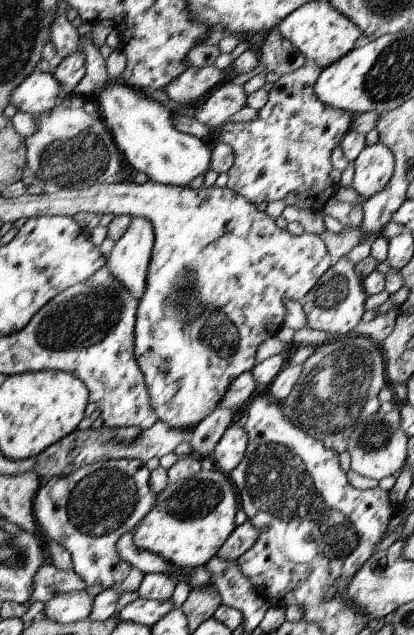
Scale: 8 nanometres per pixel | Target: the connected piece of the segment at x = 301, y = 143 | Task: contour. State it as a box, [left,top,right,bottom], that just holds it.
[217,63,354,213]

